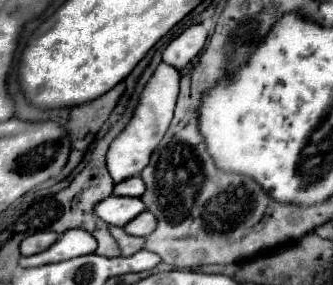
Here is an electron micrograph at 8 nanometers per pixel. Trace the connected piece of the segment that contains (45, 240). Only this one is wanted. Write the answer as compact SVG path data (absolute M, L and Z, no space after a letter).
M44 231L44 233L36 233L32 237L28 237L26 241L22 241L20 245L20 251L22 255L36 255L40 251L46 251L60 235L58 233L52 233L52 231Z

